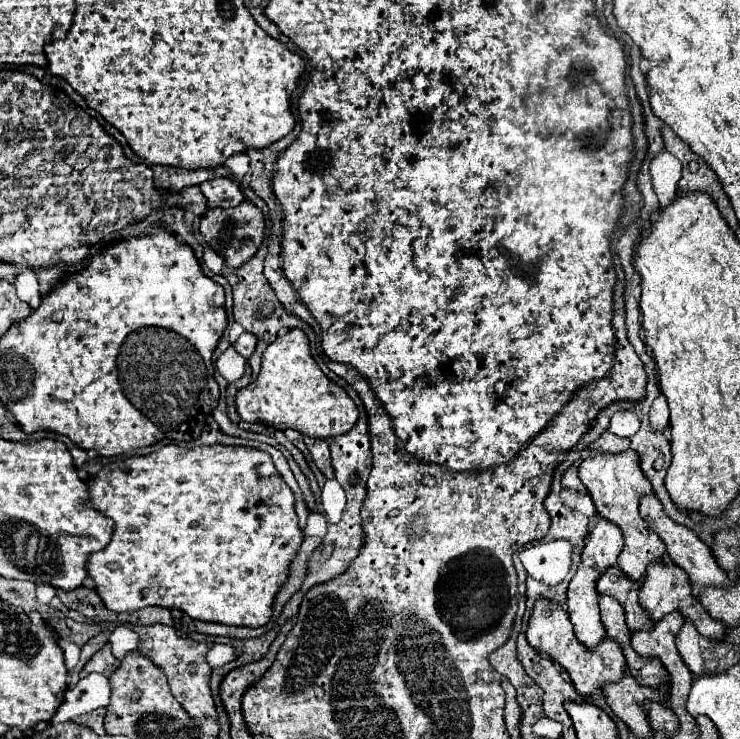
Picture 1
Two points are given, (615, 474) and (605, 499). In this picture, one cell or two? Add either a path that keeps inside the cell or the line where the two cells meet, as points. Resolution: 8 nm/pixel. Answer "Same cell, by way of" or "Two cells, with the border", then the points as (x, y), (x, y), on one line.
Same cell, by way of (612, 485)

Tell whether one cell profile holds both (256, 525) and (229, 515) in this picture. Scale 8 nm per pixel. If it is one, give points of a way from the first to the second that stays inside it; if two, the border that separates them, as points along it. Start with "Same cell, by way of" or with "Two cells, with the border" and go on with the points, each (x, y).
Same cell, by way of (243, 521)

